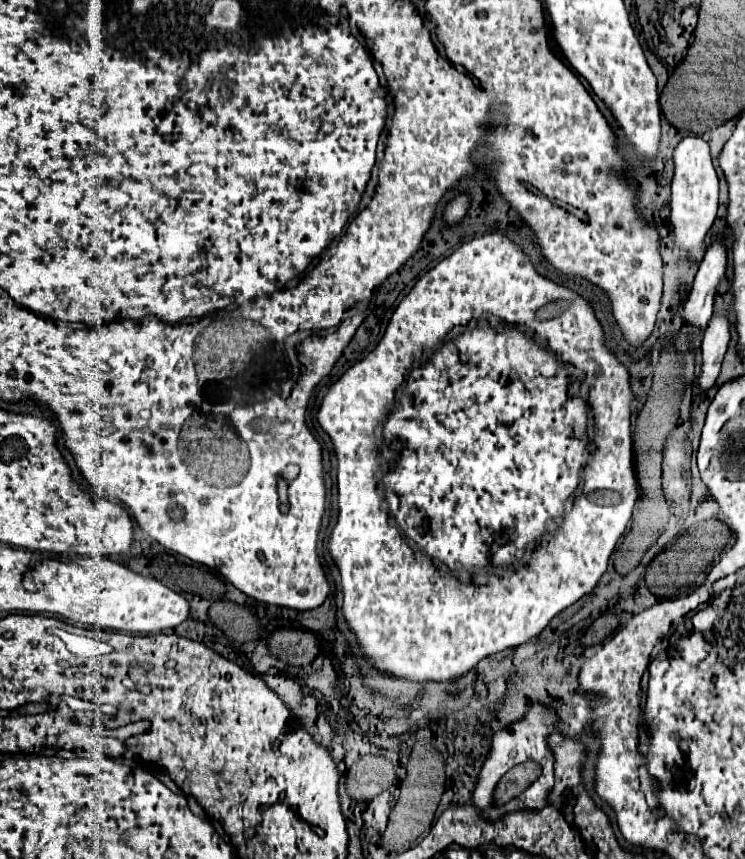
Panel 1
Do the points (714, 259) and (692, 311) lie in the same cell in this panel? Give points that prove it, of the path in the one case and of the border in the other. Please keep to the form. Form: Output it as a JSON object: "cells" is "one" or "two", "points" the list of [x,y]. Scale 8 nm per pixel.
{"cells":"one","points":[[707,285]]}

